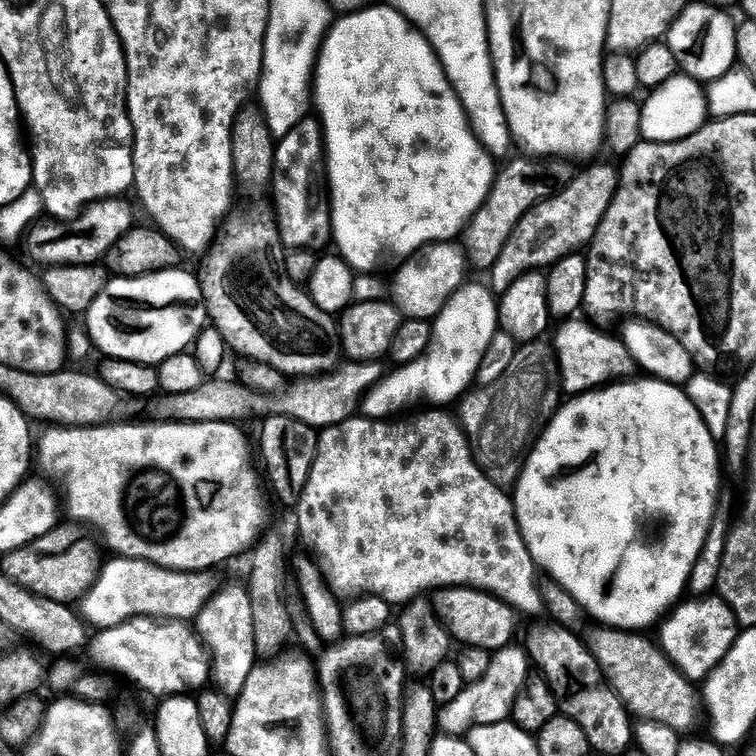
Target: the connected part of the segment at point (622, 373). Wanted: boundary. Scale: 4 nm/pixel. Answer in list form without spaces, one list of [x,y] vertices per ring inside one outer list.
[[[568,318],[556,332],[556,365],[560,367],[560,387],[569,397],[583,396],[584,393],[605,387],[613,382],[623,381],[637,371],[636,359],[626,350],[619,335],[607,336],[591,328],[581,318]]]

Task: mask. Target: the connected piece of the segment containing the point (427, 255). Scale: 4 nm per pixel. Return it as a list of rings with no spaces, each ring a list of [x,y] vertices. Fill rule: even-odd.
[[[456,242],[430,244],[399,265],[396,276],[394,303],[405,317],[414,320],[435,321],[440,311],[448,305],[460,288],[464,287],[464,267],[470,264],[465,249]]]

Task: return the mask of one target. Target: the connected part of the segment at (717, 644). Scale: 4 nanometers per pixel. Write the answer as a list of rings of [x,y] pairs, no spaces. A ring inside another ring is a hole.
[[[692,598],[689,604],[683,604],[659,625],[658,644],[683,676],[693,682],[703,682],[734,646],[738,635],[736,616],[727,602],[719,598]]]

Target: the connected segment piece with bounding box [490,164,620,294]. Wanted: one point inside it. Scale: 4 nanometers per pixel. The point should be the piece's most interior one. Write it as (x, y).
(558, 227)

